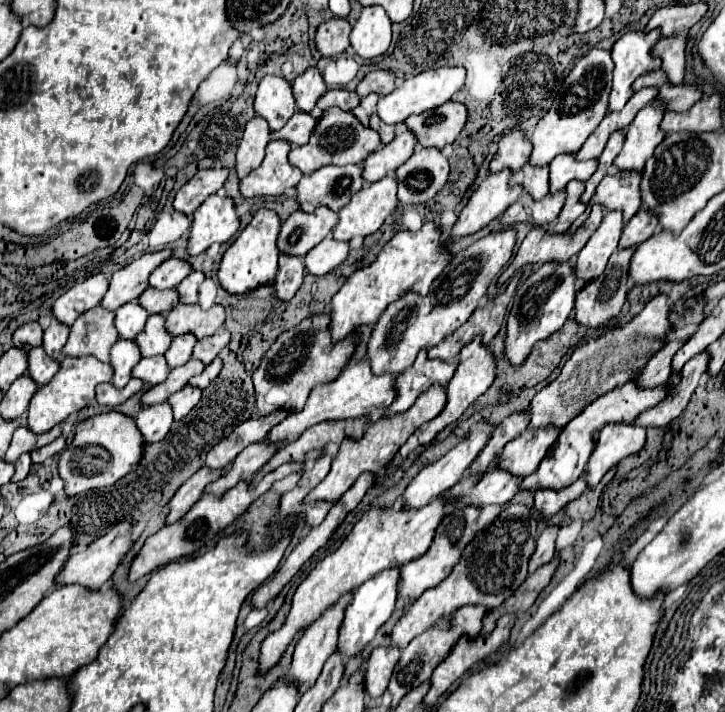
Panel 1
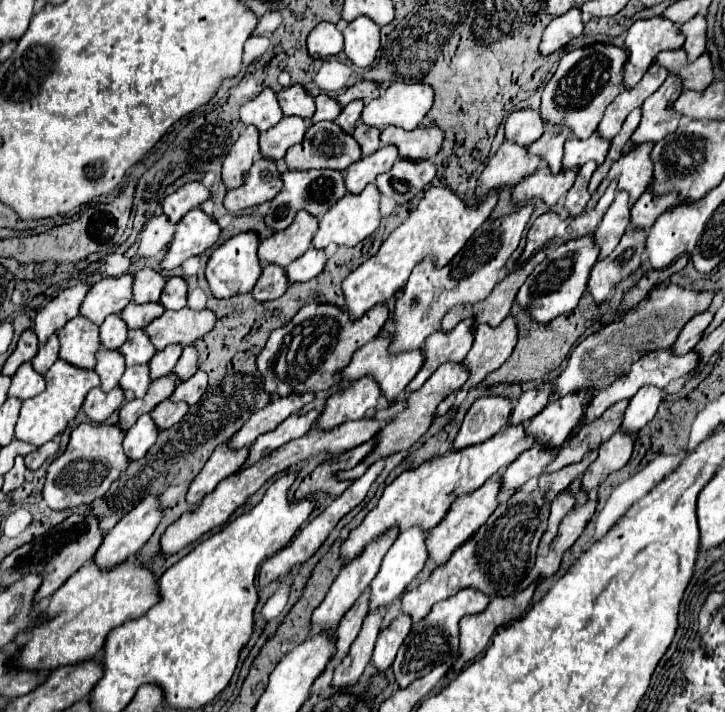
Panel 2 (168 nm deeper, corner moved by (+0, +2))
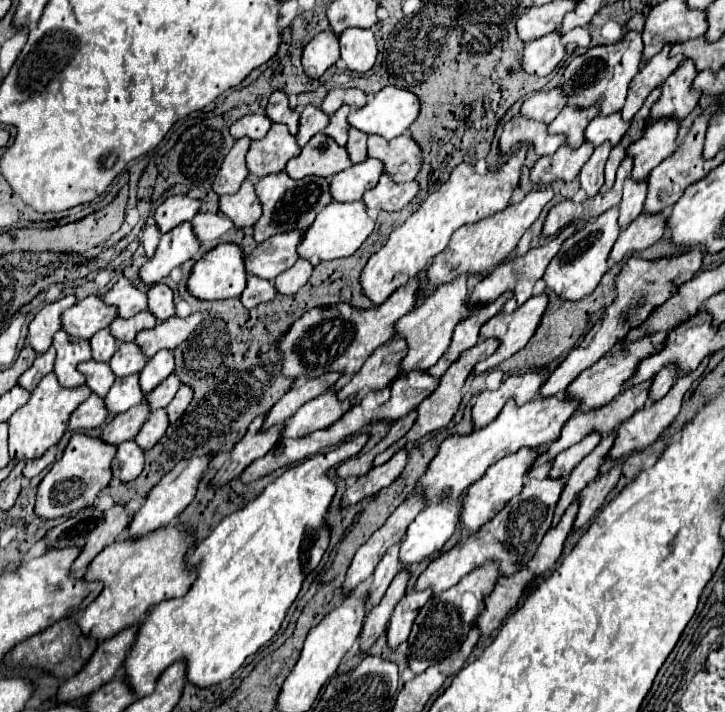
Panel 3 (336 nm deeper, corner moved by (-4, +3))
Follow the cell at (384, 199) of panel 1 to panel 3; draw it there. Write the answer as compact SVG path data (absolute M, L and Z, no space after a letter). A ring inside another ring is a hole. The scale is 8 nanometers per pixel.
M362 201L330 203L324 207L324 211L316 215L314 223L306 229L298 245L298 255L308 261L332 261L332 259L350 257L364 243L364 239L372 233L372 229L374 229L374 219L368 217Z

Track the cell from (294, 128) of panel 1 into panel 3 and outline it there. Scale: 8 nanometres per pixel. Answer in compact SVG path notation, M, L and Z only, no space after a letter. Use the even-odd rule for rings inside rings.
M272 125L266 137L252 141L246 155L246 165L250 175L266 177L284 171L286 163L298 155L300 147L296 145L296 137L288 133L286 125Z

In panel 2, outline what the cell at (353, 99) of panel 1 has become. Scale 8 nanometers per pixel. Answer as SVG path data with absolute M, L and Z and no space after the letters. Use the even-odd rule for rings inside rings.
M326 94L316 96L314 102L316 102L314 122L320 122L320 120L336 120L340 116L340 112L342 112L342 106L334 98L330 98Z

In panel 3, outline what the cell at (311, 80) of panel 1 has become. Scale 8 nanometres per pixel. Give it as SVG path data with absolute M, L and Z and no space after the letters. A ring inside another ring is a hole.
M274 91L268 99L268 105L264 107L264 113L268 119L272 119L274 123L282 123L288 127L290 135L298 133L298 113L294 113L288 107L288 95L284 95L282 91Z

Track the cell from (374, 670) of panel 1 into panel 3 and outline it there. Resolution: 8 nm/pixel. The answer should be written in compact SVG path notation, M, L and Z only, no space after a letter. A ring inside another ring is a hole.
M410 591L404 595L404 599L398 601L396 609L392 611L390 623L388 623L388 647L396 649L402 641L408 639L412 623L420 611L420 607L430 599L432 591Z

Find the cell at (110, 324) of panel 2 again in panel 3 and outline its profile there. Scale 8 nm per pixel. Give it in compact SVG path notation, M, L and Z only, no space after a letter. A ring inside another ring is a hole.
M102 329L90 339L90 347L94 361L110 361L110 357L116 351L116 341L108 329Z

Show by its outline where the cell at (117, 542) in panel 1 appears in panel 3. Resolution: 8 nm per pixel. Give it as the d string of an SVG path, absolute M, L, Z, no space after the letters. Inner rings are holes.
M200 455L200 457L190 457L190 459L182 459L180 463L176 463L176 467L172 471L168 471L160 483L150 491L146 503L142 505L142 509L134 515L130 527L128 527L128 535L130 537L142 537L162 525L172 523L188 505L190 501L196 497L196 489L198 483L202 481L204 473L208 471L208 463L210 463L210 455Z

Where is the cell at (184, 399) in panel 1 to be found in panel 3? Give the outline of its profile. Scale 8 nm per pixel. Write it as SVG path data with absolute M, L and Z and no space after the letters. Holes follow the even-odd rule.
M166 409L152 411L134 441L138 443L138 447L142 447L142 451L148 451L148 449L152 449L152 447L160 441L160 437L166 433L166 427L168 427Z

